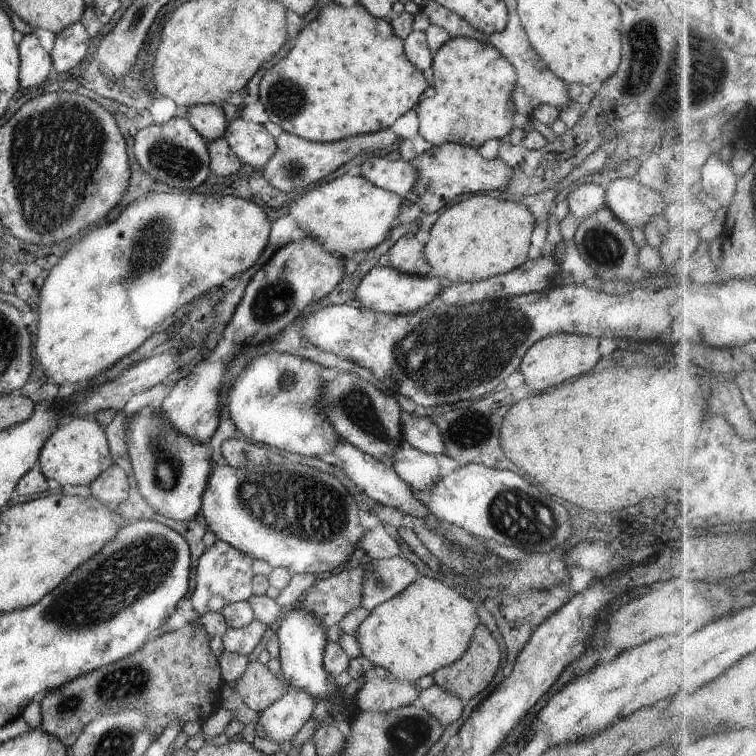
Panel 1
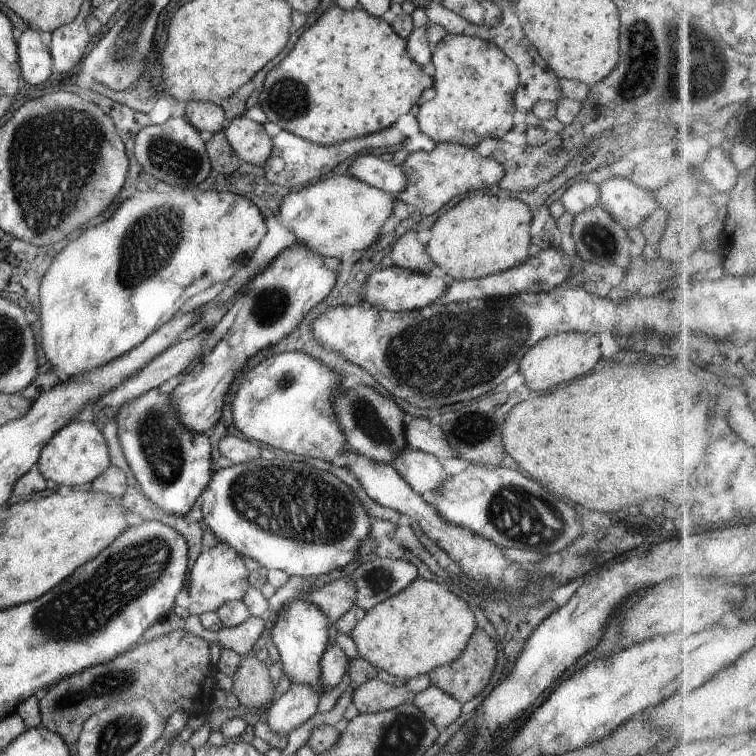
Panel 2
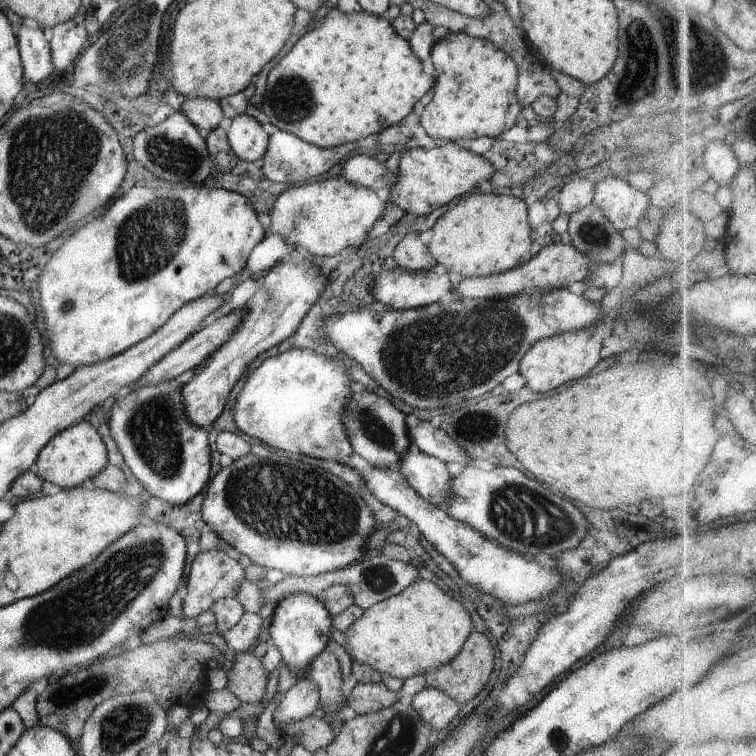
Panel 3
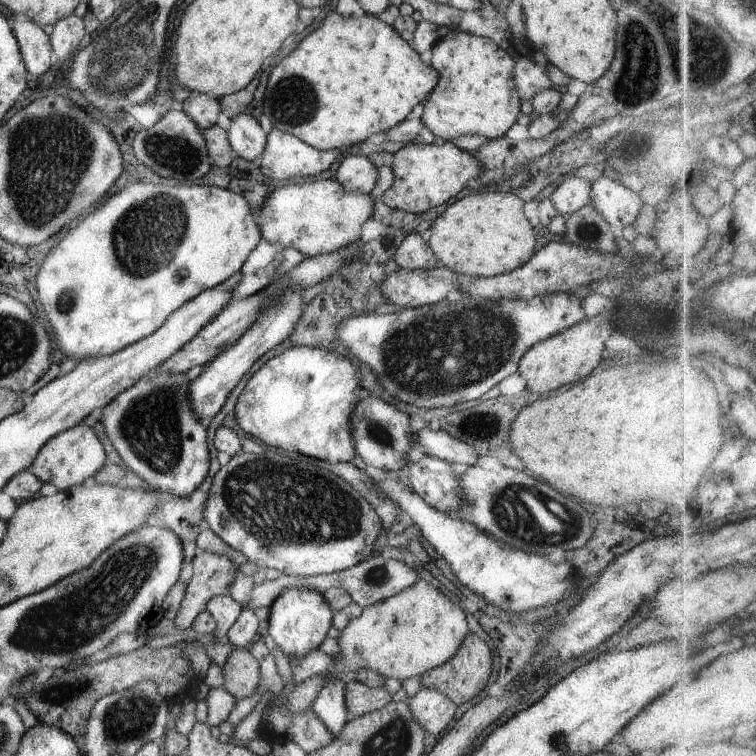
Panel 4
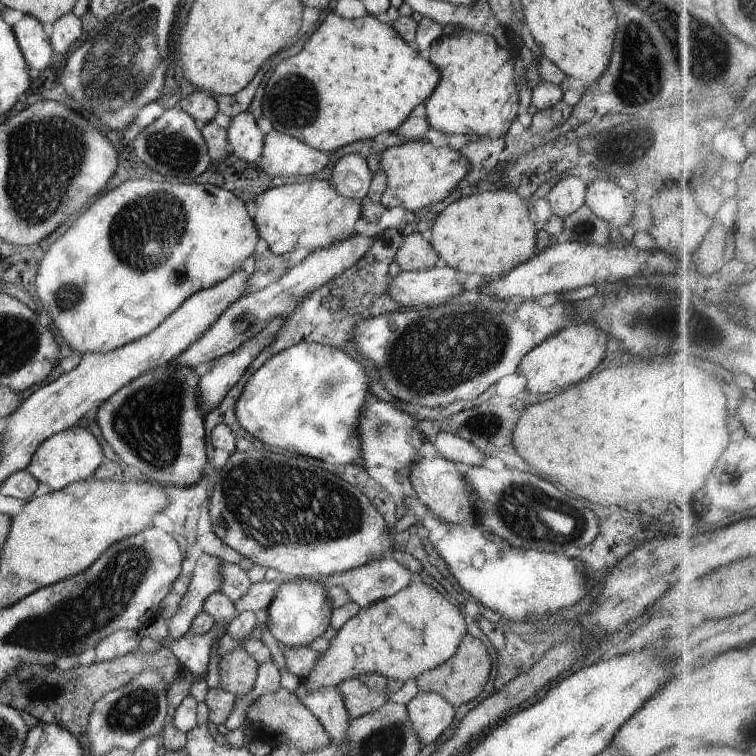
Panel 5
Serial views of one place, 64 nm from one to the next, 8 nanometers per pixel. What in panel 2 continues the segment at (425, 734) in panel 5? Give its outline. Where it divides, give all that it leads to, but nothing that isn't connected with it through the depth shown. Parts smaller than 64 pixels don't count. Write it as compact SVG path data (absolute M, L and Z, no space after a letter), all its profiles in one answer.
M434 685L415 694L412 702L439 731L443 731L462 714L460 701Z

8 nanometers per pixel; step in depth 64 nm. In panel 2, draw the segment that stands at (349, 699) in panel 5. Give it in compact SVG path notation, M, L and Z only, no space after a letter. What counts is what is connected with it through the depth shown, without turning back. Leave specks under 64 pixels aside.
M376 677L357 687L352 692L351 702L360 713L377 713L412 701L414 696L415 694L412 694L406 685L396 687Z

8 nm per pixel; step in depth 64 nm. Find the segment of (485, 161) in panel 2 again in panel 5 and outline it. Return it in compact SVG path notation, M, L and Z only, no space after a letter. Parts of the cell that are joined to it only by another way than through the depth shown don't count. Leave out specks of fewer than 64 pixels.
M428 140L409 141L382 149L379 153L380 170L387 177L386 189L380 198L385 208L401 206L408 211L421 213L426 206L450 196L473 168L463 155L450 146L436 148Z

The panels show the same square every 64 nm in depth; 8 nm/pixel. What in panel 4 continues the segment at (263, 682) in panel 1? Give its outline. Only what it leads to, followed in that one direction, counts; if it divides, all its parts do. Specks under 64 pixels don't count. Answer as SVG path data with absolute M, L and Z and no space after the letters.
M234 648L224 664L225 691L236 700L251 698L259 688L261 680L261 665L250 655L248 649Z

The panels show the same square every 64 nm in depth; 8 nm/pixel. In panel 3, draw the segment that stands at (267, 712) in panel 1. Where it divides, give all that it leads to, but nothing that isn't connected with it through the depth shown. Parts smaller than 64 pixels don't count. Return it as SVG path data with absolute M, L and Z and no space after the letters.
M300 679L287 692L273 712L275 724L290 724L318 712L318 684L312 679Z

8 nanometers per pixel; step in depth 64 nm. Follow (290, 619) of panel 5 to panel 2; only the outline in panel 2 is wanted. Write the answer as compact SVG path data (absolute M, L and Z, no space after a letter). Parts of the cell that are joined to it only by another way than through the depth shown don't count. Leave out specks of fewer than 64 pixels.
M297 597L289 601L282 609L274 616L275 624L272 628L272 637L270 642L275 645L280 656L280 662L283 664L283 672L286 672L286 676L292 683L298 684L310 684L315 688L320 686L320 658L324 654L324 651L329 647L328 630L331 626L328 616L324 614L316 606L312 604L310 600L305 597Z

